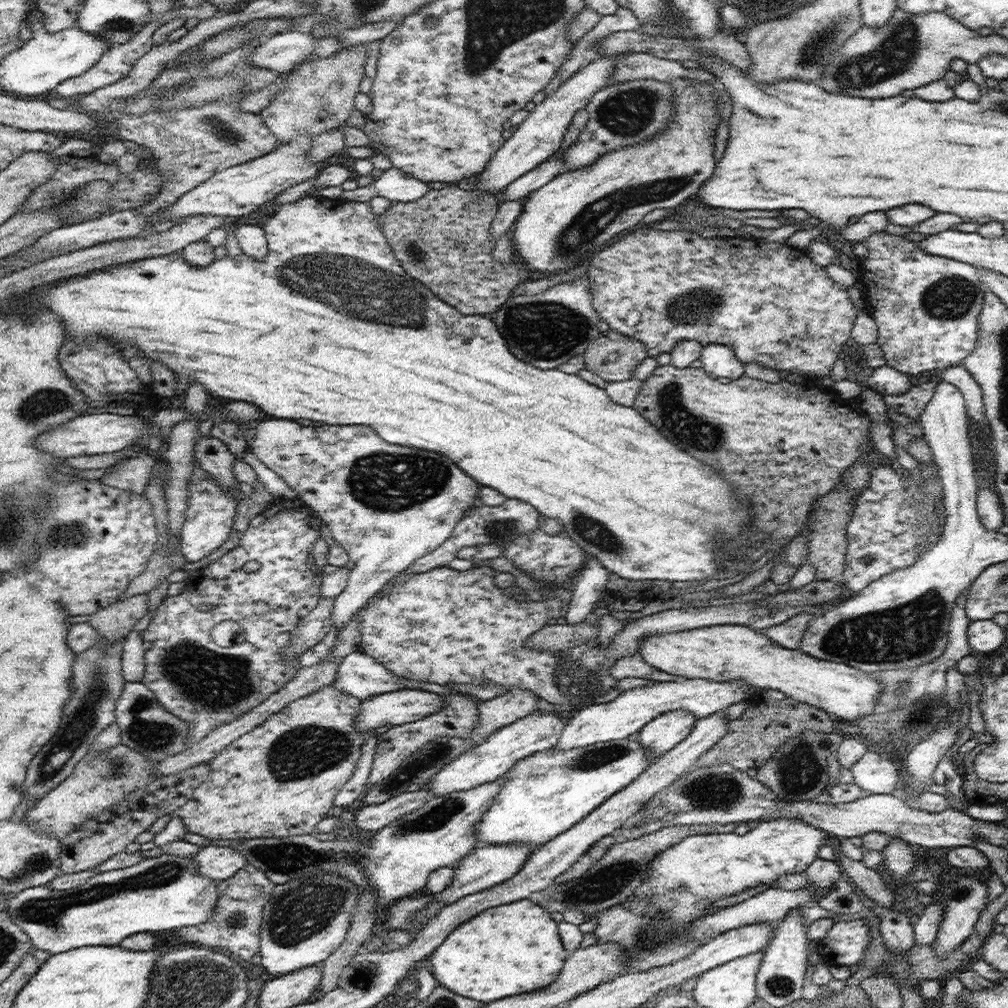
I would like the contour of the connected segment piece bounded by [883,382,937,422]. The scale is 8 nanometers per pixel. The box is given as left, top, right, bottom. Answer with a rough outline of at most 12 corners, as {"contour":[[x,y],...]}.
{"contour":[[936,382],[912,385],[905,393],[883,395],[887,411],[918,422]]}

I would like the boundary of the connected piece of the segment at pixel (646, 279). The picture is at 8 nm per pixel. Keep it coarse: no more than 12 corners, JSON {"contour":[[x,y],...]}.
{"contour":[[638,229],[586,266],[647,356],[829,376],[857,312],[786,243]]}

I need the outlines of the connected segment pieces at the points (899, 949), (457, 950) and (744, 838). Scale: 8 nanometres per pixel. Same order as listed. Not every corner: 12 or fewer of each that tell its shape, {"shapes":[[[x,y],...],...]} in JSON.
{"shapes":[[[876,907],[879,929],[894,956],[916,946],[913,924],[897,909]],[[525,898],[488,908],[429,957],[492,1002],[558,980],[568,953]],[[798,818],[690,835],[631,898],[738,895],[803,873],[831,834]]]}

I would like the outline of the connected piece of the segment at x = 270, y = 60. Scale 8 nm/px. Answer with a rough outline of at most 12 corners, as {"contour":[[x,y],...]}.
{"contour":[[284,31],[259,44],[251,65],[289,72],[342,53],[336,35]]}

